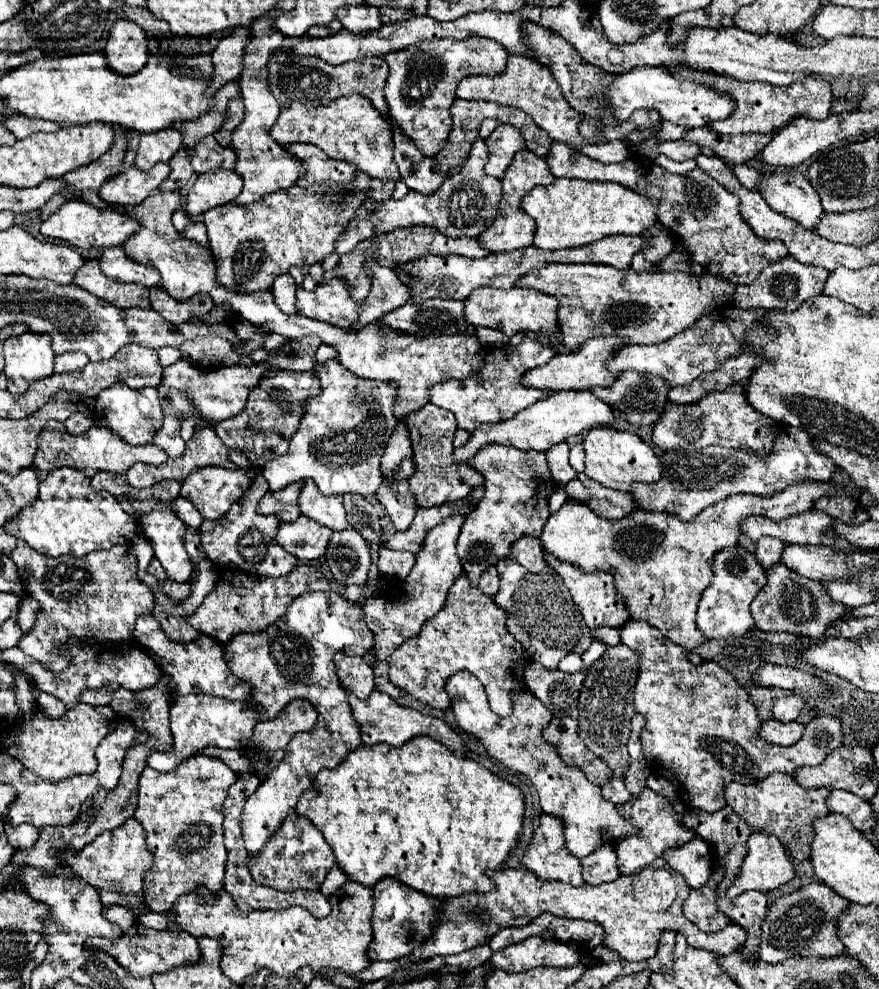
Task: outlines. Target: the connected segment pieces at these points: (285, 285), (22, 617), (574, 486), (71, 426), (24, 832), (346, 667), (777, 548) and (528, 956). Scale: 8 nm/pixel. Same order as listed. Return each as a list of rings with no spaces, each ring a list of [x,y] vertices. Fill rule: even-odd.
[[[283,274],[281,278],[277,278],[277,282],[273,284],[273,296],[277,306],[287,312],[287,314],[297,314],[297,306],[295,306],[295,282],[289,274]]]
[[[25,596],[21,600],[21,608],[19,608],[19,614],[17,614],[17,624],[23,630],[23,634],[33,630],[35,618],[37,618],[39,612],[41,612],[41,604],[37,604],[31,596]]]
[[[571,480],[567,486],[565,486],[569,498],[575,498],[575,500],[585,500],[587,498],[587,490],[585,486],[579,482],[579,480]]]
[[[73,414],[71,418],[67,418],[65,420],[65,430],[69,430],[69,434],[81,434],[81,432],[85,432],[91,424],[93,424],[95,420],[89,416],[89,418],[85,418],[85,414]]]
[[[5,822],[5,834],[13,848],[33,848],[41,830],[35,826],[9,826]]]
[[[337,654],[335,666],[339,666],[337,676],[349,692],[353,692],[361,700],[369,698],[375,686],[373,686],[373,668],[367,658],[361,658],[361,656],[349,658],[349,656]]]
[[[763,536],[756,542],[755,556],[763,568],[769,568],[773,564],[777,564],[781,560],[783,548],[787,546],[785,542],[781,542],[779,538],[771,538],[771,536]]]
[[[531,936],[519,944],[507,946],[491,956],[489,970],[513,970],[525,972],[537,966],[575,966],[579,962],[579,954],[557,940],[545,940],[541,936]]]

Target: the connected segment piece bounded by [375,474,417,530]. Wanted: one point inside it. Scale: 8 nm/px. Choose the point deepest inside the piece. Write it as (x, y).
(398, 502)

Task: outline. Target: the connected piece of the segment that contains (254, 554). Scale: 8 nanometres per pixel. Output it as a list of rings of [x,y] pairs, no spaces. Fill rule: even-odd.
[[[257,474],[253,484],[247,488],[247,492],[243,496],[243,502],[235,502],[231,506],[231,510],[219,520],[213,520],[213,522],[203,520],[203,524],[199,528],[199,536],[203,540],[207,558],[213,564],[235,566],[245,574],[259,574],[259,576],[269,576],[269,578],[285,576],[297,566],[297,558],[293,558],[293,554],[285,552],[275,540],[277,528],[279,528],[277,518],[257,514],[257,504],[265,496],[267,490],[269,490],[267,480],[263,478],[263,474]]]

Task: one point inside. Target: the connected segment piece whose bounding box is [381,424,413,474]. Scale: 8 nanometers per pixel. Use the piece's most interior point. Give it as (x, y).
(399, 447)

